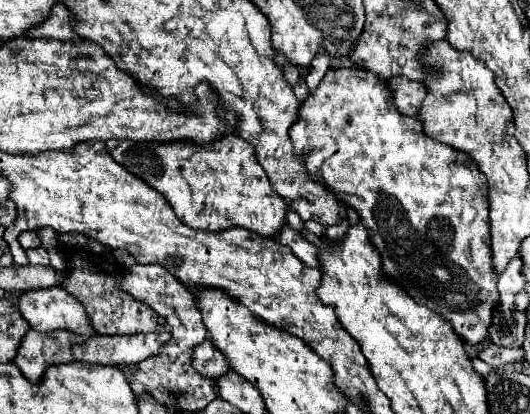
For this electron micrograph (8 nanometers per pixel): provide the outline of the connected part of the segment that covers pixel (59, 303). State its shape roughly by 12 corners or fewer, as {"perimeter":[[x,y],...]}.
{"perimeter":[[63,287],[25,291],[19,311],[35,331],[93,335],[83,305]]}

